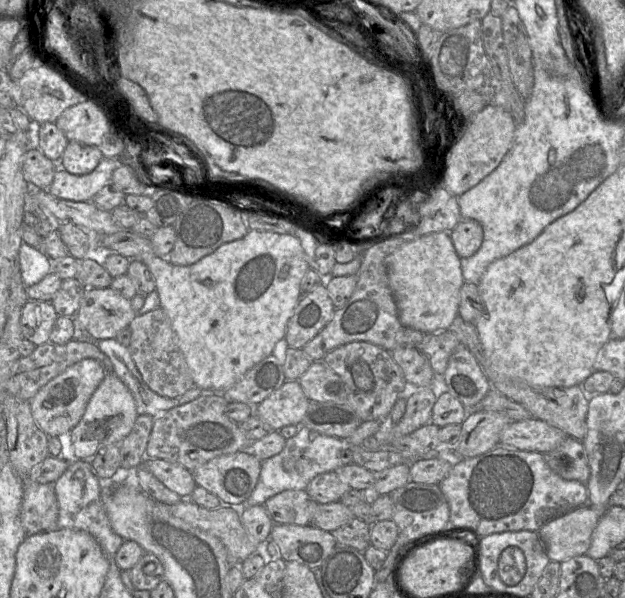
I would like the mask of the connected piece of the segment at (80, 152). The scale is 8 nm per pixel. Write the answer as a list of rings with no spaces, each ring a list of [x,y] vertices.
[[[69,141],[59,161],[59,166],[73,175],[91,173],[102,160],[103,155],[97,146],[88,146]]]

